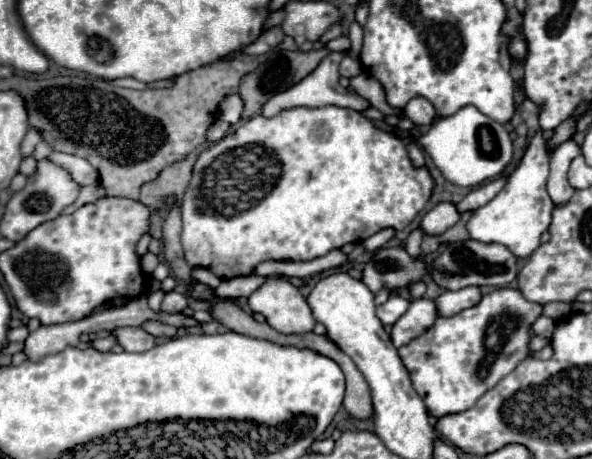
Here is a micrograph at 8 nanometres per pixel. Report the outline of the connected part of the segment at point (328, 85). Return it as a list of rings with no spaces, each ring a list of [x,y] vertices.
[[[330,53],[308,77],[304,77],[304,81],[300,81],[298,85],[294,85],[292,89],[286,89],[284,93],[276,93],[272,95],[266,105],[262,107],[262,115],[264,117],[276,117],[280,111],[286,109],[294,109],[294,107],[324,107],[324,105],[338,105],[338,107],[350,107],[356,111],[366,109],[370,103],[364,101],[360,95],[344,89],[340,85],[340,75],[338,75],[338,65],[342,61],[342,53]]]

